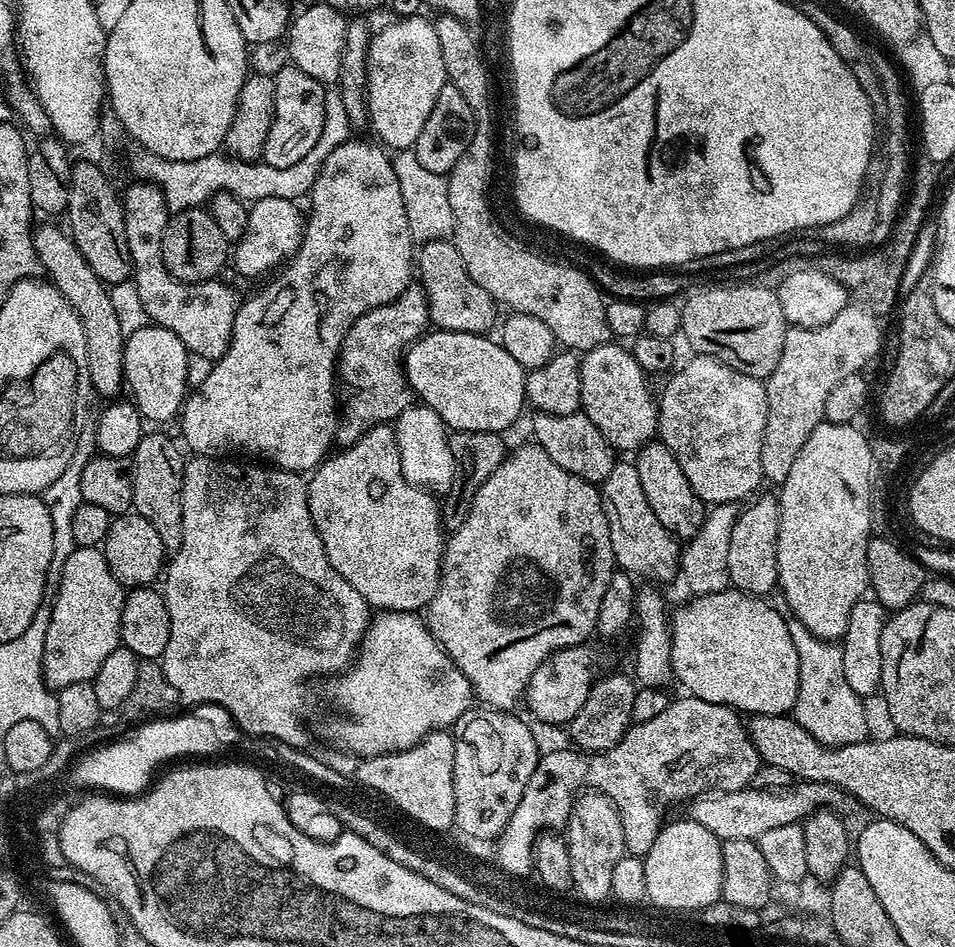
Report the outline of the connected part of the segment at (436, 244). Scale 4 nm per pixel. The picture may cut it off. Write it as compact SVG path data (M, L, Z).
M451 239L430 240L418 248L418 280L428 298L428 319L437 329L446 332L475 332L488 334L497 327L498 305L464 269L462 254L458 254Z

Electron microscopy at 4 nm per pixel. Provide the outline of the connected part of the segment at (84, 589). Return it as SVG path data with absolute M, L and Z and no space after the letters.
M77 548L71 549L72 553L64 560L64 565L60 568L60 585L56 588L56 597L52 600L52 608L48 612L48 625L46 626L46 636L44 642L44 656L40 660L42 669L42 680L49 689L59 690L70 686L74 682L82 682L83 680L91 681L96 675L98 666L102 666L102 662L106 660L106 654L110 654L115 648L121 647L120 639L120 605L122 603L122 585L114 578L114 574L110 574L110 566L104 558L103 551L100 548Z

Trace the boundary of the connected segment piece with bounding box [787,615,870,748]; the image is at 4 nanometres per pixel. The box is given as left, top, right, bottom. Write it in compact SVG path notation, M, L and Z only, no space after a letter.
M789 615L787 622L790 630L790 642L794 642L794 650L798 650L798 662L800 663L798 694L790 713L792 719L796 720L798 726L802 726L814 738L818 738L818 742L831 748L869 739L868 712L864 709L865 701L854 690L850 690L850 685L846 683L846 673L842 670L841 645L831 640L823 640L810 630L806 630L806 626L802 626L802 622L797 616Z

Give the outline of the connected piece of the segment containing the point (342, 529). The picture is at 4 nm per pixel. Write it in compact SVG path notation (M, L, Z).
M391 423L373 424L367 430L369 432L362 433L349 448L342 449L337 456L335 454L329 455L311 473L310 479L307 481L310 518L318 530L330 566L334 566L334 570L338 570L338 574L342 574L342 578L346 578L346 582L350 582L350 586L354 586L354 590L358 590L358 594L362 594L362 598L369 606L376 610L390 612L419 613L421 610L427 609L432 595L436 592L436 587L440 585L440 560L444 557L446 543L446 532L440 529L442 508L437 497L431 491L412 485L403 476L402 462L399 461L399 448L396 445L396 433L393 432L393 425Z

